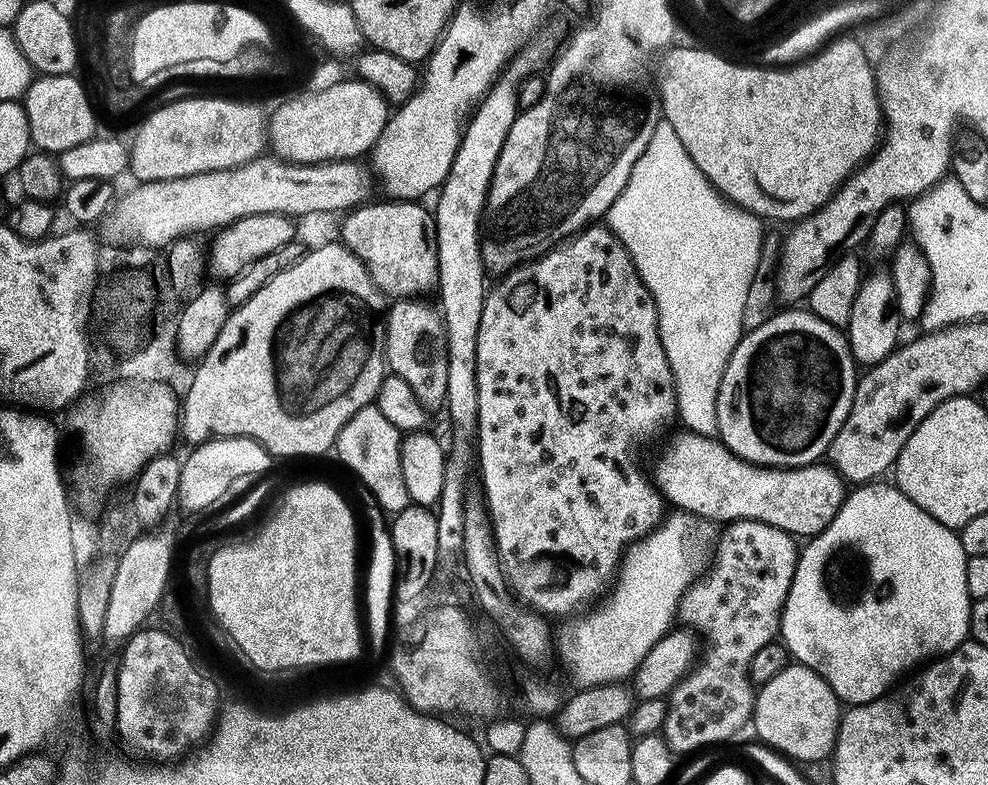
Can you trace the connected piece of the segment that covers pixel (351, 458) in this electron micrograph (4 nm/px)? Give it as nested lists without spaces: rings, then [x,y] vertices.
[[[375,403],[367,404],[338,434],[334,452],[340,455],[340,460],[372,491],[377,505],[385,513],[395,514],[407,508],[410,501],[406,494],[406,482],[402,482],[402,462],[400,461],[400,442],[402,433],[395,428],[378,410]]]

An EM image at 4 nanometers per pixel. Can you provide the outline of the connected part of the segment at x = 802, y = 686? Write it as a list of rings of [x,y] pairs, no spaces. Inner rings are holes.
[[[789,663],[770,682],[759,685],[756,692],[756,707],[752,709],[751,727],[756,727],[759,743],[768,745],[781,756],[792,762],[805,760],[805,765],[815,765],[824,762],[831,757],[836,746],[836,735],[840,729],[842,715],[841,701],[836,699],[834,690],[814,670],[810,670],[805,664]]]

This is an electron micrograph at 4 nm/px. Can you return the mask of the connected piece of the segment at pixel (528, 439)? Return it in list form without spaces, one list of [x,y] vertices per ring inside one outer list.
[[[607,226],[581,228],[576,235],[549,248],[543,256],[529,258],[509,268],[497,280],[500,281],[484,293],[476,351],[478,426],[475,443],[478,445],[480,480],[484,483],[482,495],[488,506],[488,517],[492,519],[496,553],[515,599],[545,617],[568,618],[587,609],[605,591],[606,585],[617,575],[628,547],[659,528],[665,519],[666,501],[655,483],[645,473],[645,477],[640,473],[632,451],[636,444],[650,443],[671,420],[677,419],[675,383],[670,362],[659,340],[659,318],[654,298],[639,278],[631,254]]]

